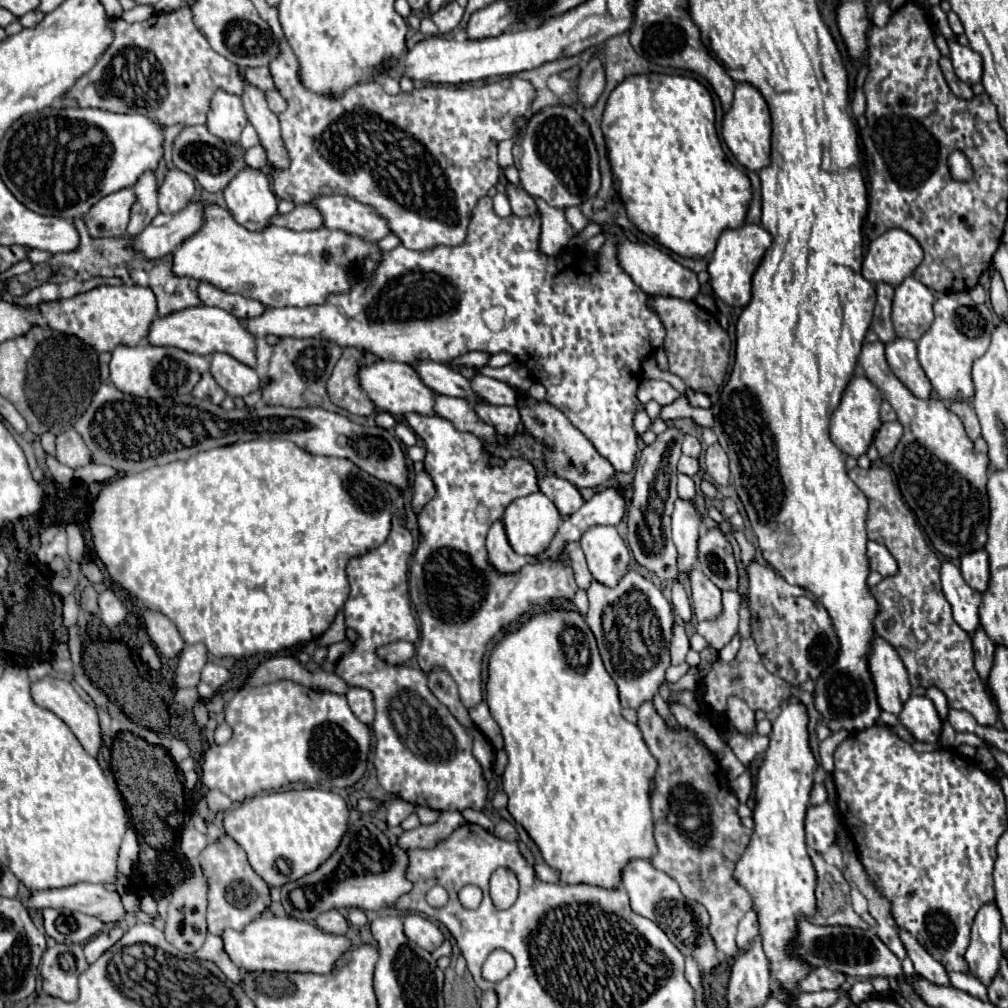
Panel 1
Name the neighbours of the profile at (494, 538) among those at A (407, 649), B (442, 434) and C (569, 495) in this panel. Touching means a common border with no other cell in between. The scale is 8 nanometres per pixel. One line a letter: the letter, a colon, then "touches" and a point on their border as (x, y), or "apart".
A: apart
B: touches (489, 562)
C: apart

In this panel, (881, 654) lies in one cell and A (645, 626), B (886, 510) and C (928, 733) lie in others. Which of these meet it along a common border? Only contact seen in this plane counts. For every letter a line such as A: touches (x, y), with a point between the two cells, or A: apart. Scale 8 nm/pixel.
A: apart
B: touches (899, 656)
C: touches (903, 704)

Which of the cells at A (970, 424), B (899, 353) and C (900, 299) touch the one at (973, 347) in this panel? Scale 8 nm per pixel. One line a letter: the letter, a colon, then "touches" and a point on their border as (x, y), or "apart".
A: touches (960, 400)
B: touches (923, 369)
C: touches (932, 321)

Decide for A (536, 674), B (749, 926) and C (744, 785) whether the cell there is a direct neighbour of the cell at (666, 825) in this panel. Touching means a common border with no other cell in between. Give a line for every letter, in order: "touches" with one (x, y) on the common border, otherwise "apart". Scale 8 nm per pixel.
A: touches (652, 789)
B: touches (737, 926)
C: touches (733, 792)

